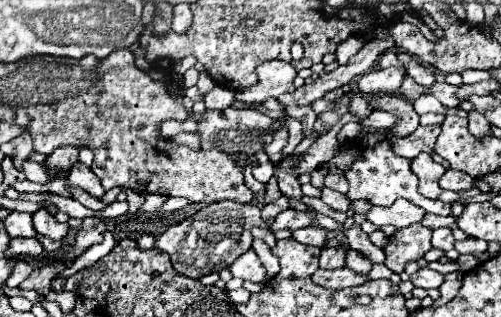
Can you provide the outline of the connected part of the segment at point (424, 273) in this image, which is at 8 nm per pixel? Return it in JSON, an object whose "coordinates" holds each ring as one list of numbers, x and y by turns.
{"coordinates":[[422,268,422,270,418,270,416,274,412,274,410,280,412,280,414,286,420,286,420,288,430,290,430,288,440,288,440,284,444,282,444,276,442,276,440,272,436,272,436,270]]}

